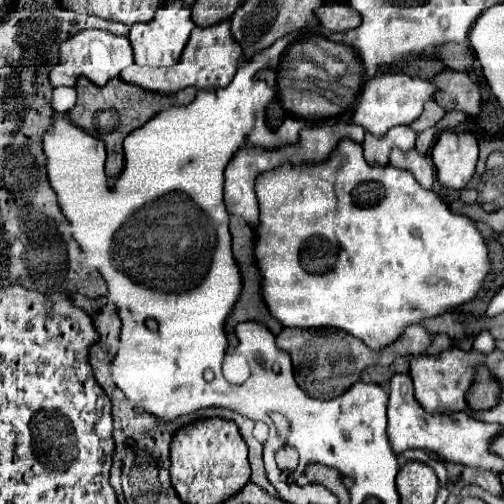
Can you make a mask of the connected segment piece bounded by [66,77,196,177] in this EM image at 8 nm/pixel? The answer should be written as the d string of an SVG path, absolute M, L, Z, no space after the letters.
M80 77L76 81L76 85L74 85L74 89L78 93L78 99L76 99L76 105L66 115L70 117L70 121L74 125L82 127L92 137L98 137L98 139L102 139L106 143L106 151L108 151L106 175L108 177L118 177L122 173L122 169L124 169L122 141L124 141L124 137L128 133L142 127L146 121L150 121L162 109L168 109L172 105L188 105L196 97L196 89L192 89L192 87L186 87L184 91L180 91L176 95L160 95L160 93L144 91L142 87L124 83L120 79L112 79L112 81L108 81L108 85L98 87L90 79Z

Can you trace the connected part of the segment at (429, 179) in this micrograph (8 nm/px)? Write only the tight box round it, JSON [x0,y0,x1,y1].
[390,149,434,189]

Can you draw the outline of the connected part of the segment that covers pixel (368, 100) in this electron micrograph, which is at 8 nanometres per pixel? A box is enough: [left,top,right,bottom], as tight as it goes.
[352,73,436,137]

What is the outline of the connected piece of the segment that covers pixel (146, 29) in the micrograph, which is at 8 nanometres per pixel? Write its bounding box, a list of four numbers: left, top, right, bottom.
[128,1,194,67]

